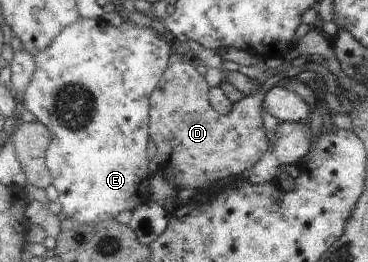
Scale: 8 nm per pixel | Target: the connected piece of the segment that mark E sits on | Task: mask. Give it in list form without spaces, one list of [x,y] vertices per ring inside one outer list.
[[[80,18],[73,26],[68,26],[55,40],[54,43],[35,57],[36,71],[30,85],[26,88],[21,107],[28,109],[36,119],[40,120],[53,132],[53,141],[46,154],[49,170],[53,175],[53,187],[58,191],[58,201],[63,213],[68,218],[77,219],[82,223],[97,224],[124,213],[124,211],[137,210],[141,205],[148,203],[152,195],[150,171],[148,171],[148,141],[150,141],[150,108],[151,95],[157,89],[165,71],[169,69],[168,59],[172,53],[172,47],[158,37],[159,33],[148,26],[139,26],[132,21],[124,21],[120,26],[108,25],[105,20]]]

